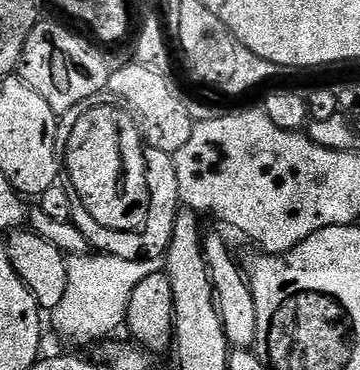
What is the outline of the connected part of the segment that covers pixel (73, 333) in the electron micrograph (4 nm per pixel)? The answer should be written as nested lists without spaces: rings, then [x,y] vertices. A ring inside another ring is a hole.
[[[86,253],[83,255],[70,255],[66,258],[67,290],[63,292],[63,301],[55,305],[51,313],[53,327],[65,339],[73,343],[105,341],[117,330],[125,327],[127,305],[131,305],[131,293],[135,293],[135,285],[151,273],[163,270],[160,258],[128,259],[114,255],[100,253]]]

